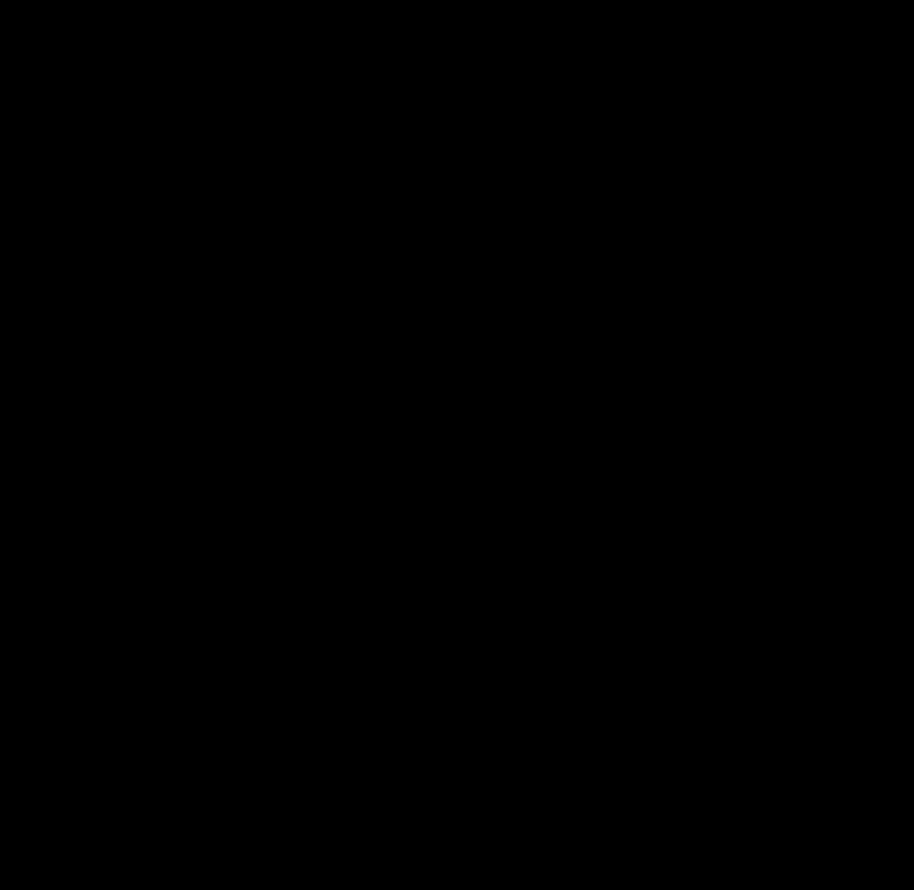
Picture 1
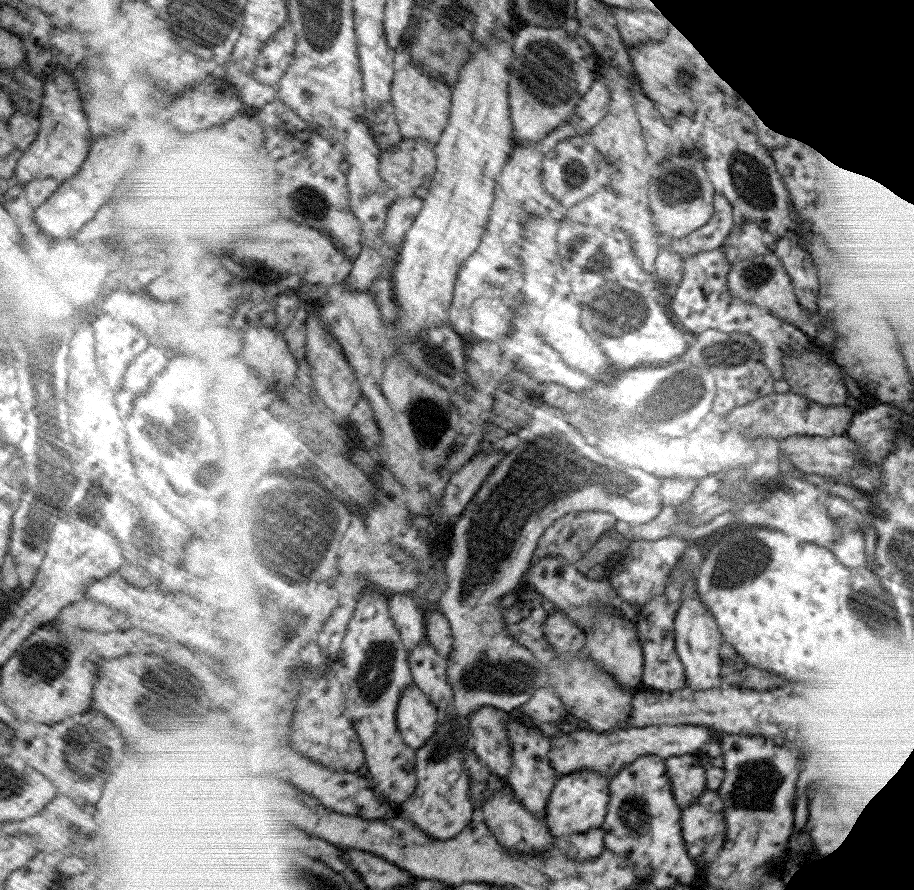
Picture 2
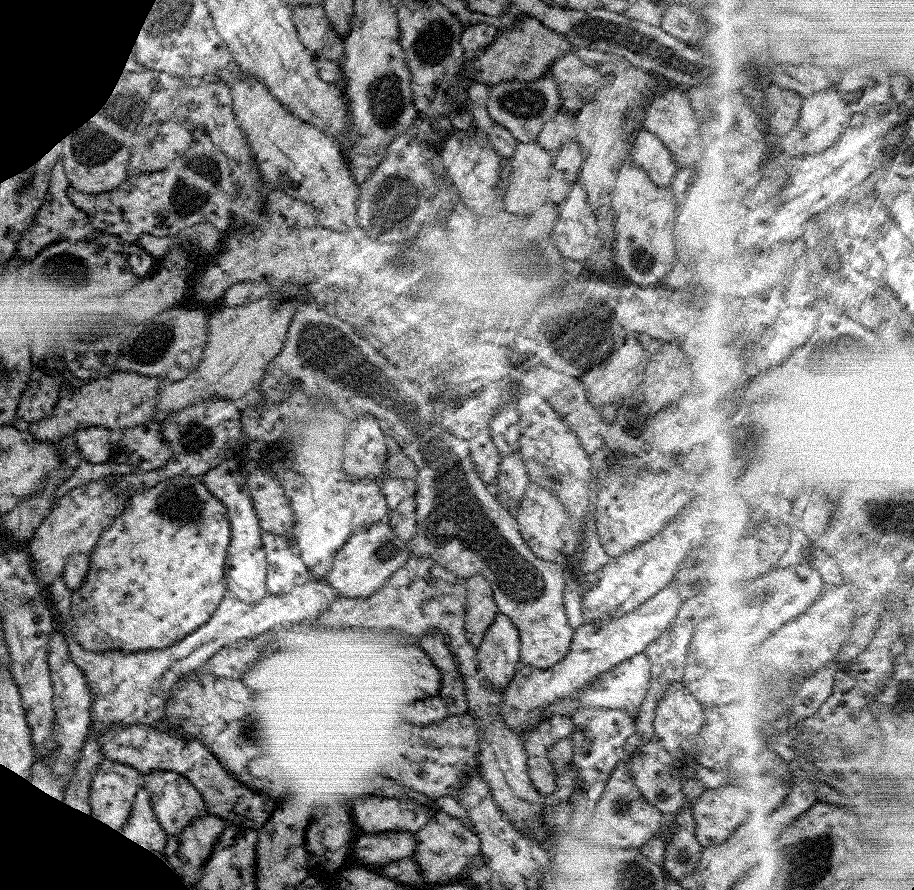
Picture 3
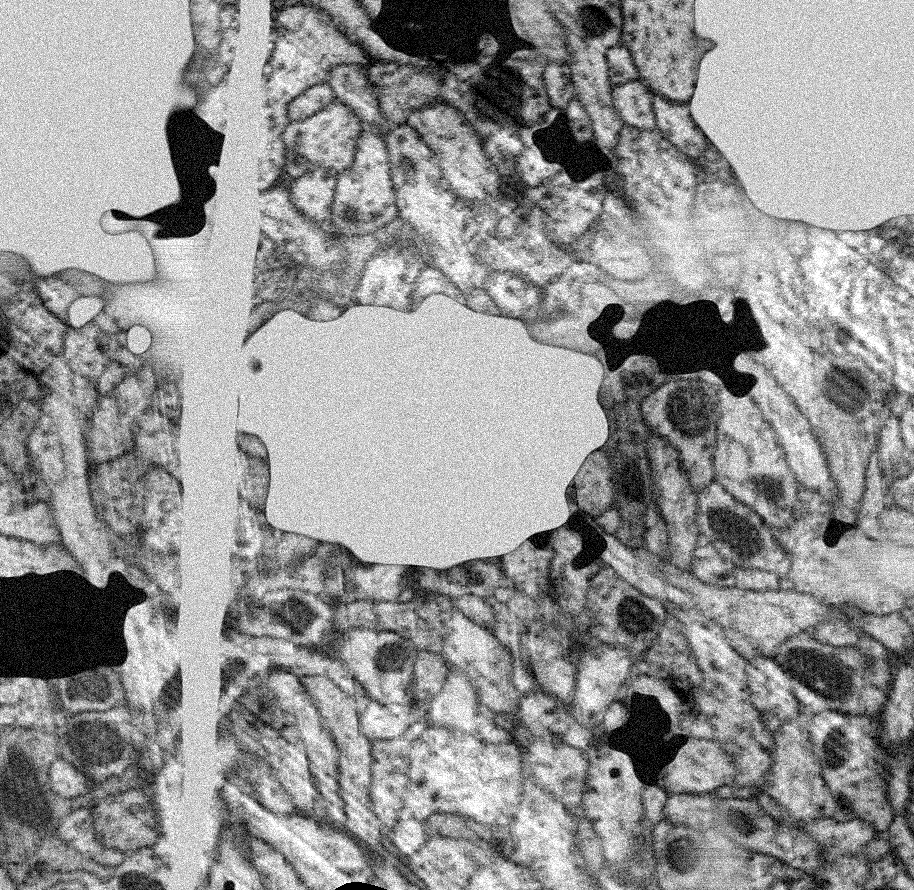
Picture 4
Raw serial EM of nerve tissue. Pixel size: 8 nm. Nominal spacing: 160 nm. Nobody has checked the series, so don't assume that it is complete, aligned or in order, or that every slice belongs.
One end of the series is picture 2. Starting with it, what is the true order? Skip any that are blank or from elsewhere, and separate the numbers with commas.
2, 3, 4

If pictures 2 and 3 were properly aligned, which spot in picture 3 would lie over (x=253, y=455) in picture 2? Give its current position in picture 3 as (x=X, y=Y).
(x=580, y=246)

